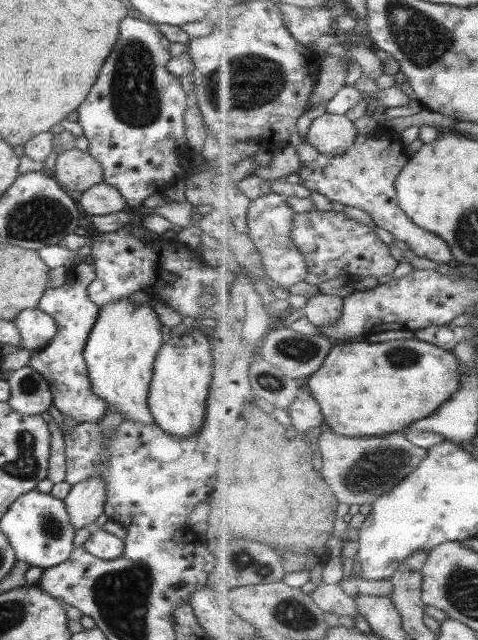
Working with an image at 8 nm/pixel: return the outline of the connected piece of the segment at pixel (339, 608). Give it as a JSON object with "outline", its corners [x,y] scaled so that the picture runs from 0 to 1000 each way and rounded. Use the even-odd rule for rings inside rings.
{"outline":[[[667,913],[651,930],[672,953],[703,963],[751,963],[743,933],[722,927],[713,913]]]}

